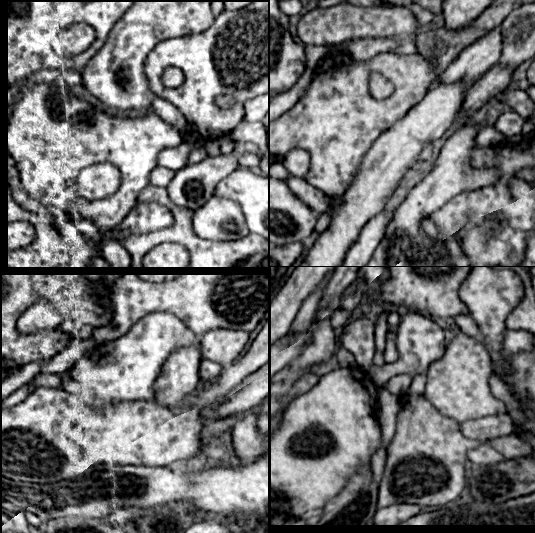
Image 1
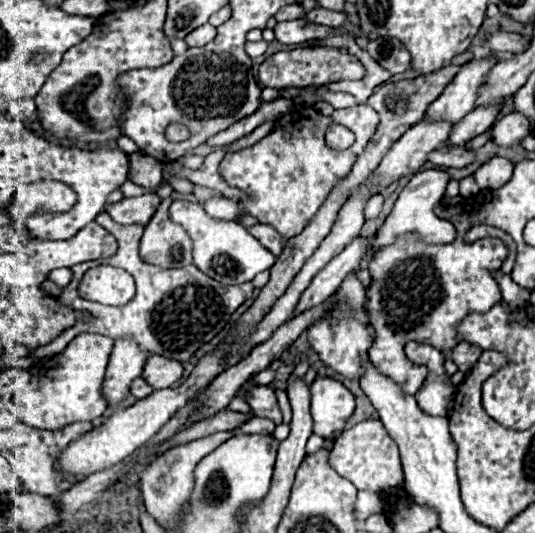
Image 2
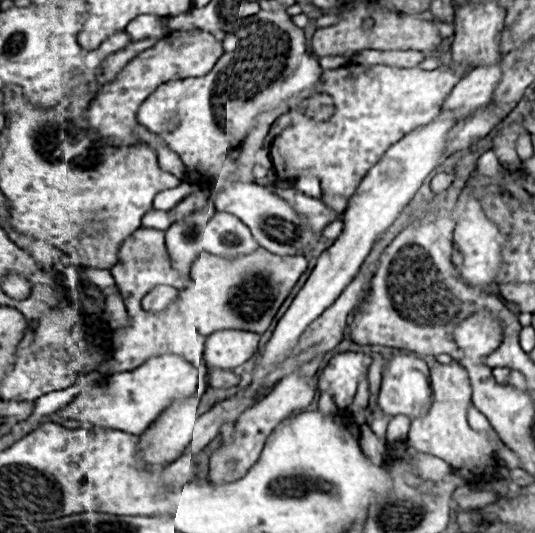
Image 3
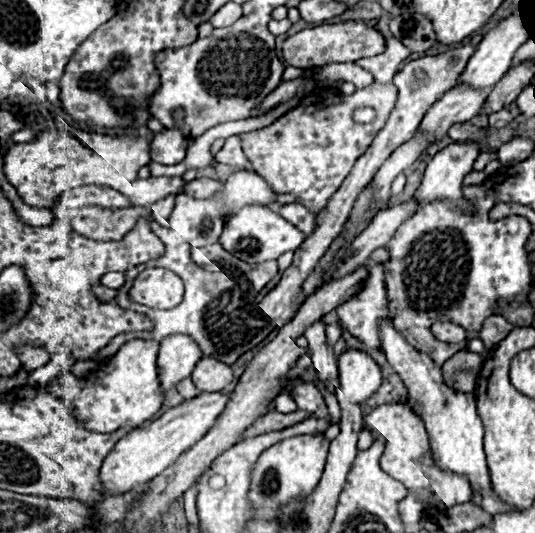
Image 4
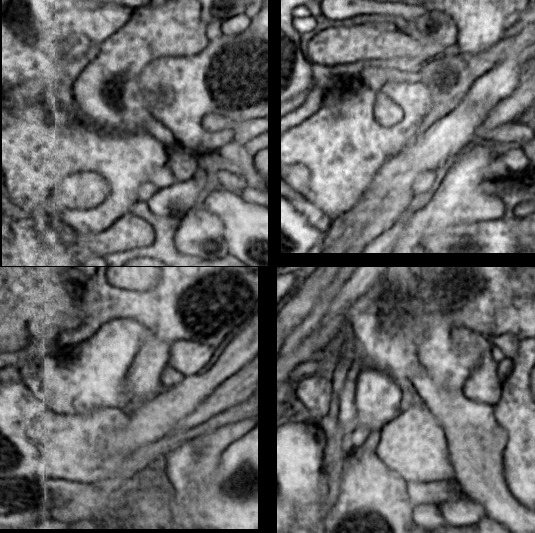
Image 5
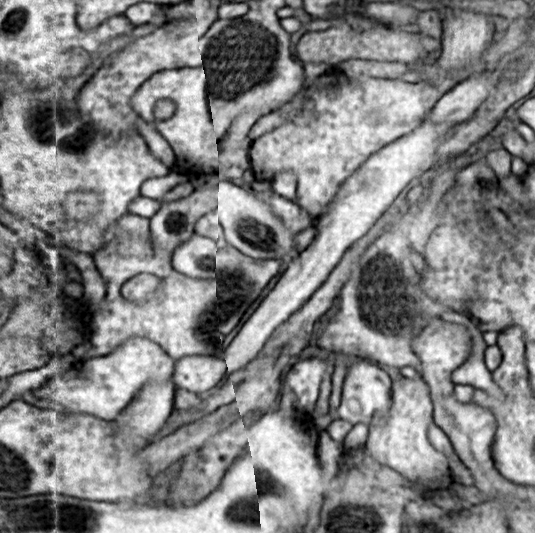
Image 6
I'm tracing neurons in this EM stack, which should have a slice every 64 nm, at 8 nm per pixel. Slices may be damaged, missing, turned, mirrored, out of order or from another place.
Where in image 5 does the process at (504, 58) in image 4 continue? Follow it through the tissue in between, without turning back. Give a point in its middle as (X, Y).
(502, 82)

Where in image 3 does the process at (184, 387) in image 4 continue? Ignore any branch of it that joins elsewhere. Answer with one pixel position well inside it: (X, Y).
(223, 381)

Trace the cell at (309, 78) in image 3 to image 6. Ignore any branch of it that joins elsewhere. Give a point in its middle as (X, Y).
(242, 66)

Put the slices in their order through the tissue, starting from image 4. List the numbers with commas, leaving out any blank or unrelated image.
4, 2, 5, 1, 6, 3

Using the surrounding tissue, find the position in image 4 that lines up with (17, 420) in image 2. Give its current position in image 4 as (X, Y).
(66, 424)

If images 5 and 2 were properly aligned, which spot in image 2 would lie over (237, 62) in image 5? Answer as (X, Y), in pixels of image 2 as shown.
(201, 72)

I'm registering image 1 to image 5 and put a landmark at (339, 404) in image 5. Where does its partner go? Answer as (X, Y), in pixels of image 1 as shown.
(383, 347)

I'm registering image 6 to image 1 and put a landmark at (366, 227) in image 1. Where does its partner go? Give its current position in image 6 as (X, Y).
(347, 251)

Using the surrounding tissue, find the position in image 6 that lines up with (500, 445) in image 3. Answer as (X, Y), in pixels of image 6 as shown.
(457, 462)

